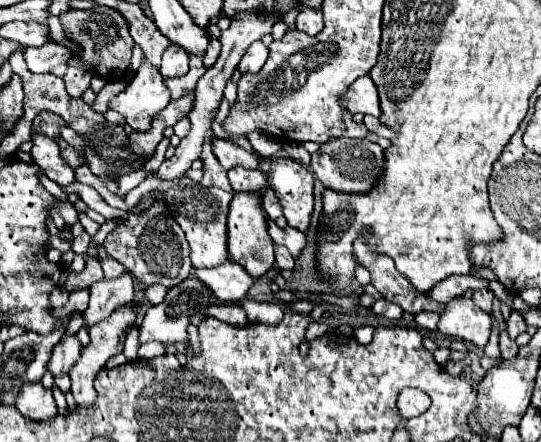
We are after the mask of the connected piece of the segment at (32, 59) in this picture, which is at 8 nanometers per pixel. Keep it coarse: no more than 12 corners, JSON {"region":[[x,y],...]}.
{"region":[[47,42],[25,48],[29,72],[51,72],[67,64],[69,48]]}

